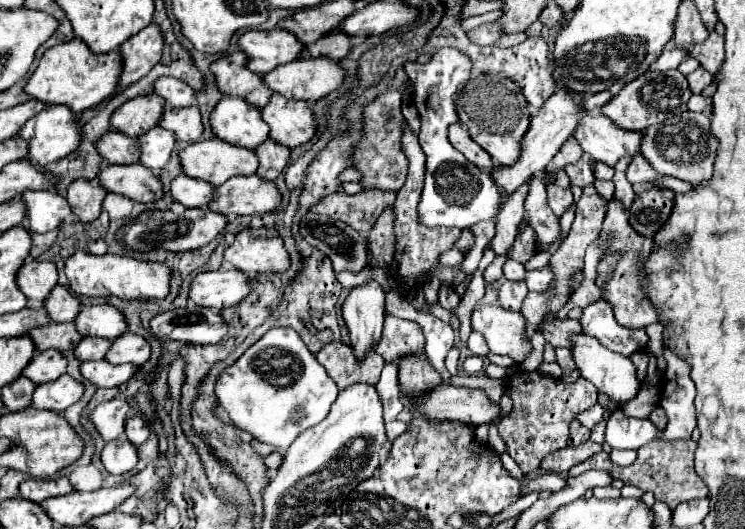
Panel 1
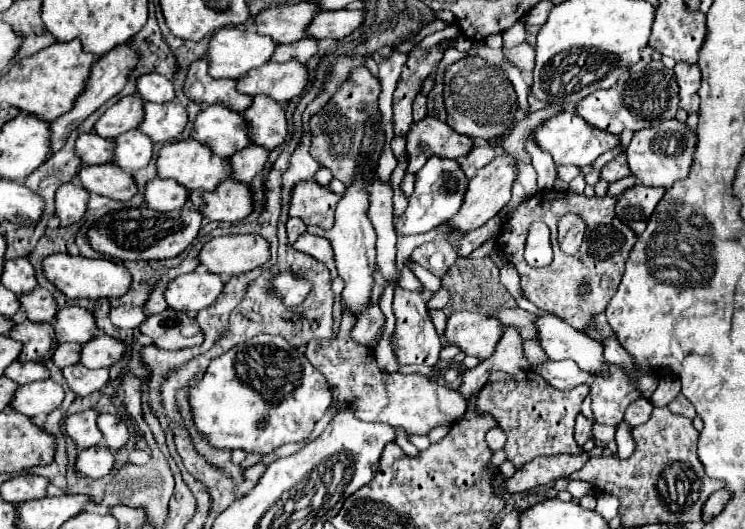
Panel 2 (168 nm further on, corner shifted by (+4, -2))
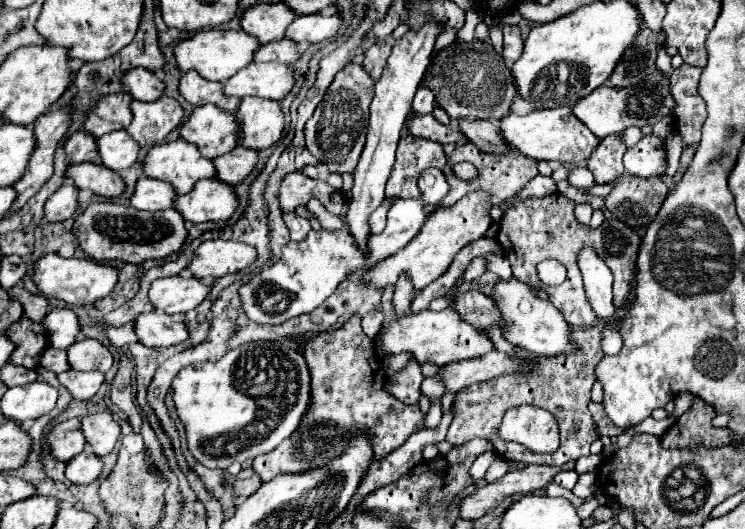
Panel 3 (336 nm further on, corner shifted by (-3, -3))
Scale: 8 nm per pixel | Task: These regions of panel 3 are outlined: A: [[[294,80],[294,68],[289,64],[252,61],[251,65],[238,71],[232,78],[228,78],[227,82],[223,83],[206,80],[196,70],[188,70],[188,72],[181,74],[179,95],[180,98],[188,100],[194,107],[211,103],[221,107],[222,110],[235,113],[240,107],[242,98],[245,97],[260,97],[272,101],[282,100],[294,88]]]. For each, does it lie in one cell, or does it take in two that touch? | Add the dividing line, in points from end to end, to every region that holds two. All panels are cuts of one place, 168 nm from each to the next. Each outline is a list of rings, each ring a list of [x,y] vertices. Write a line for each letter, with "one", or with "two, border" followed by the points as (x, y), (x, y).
A: two, border (223, 82), (223, 91), (225, 93), (236, 95), (241, 99)

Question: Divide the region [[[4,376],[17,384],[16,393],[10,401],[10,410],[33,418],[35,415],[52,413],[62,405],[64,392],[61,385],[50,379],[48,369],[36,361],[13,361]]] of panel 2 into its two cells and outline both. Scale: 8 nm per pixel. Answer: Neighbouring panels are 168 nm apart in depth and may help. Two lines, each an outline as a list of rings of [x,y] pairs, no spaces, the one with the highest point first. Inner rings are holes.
[[[13,361],[8,369],[5,369],[4,376],[14,381],[17,386],[34,383],[50,378],[48,369],[42,363],[36,361],[21,362]]]
[[[43,379],[17,387],[10,410],[22,413],[22,416],[33,418],[35,415],[52,413],[62,405],[64,392],[61,385],[52,379]]]

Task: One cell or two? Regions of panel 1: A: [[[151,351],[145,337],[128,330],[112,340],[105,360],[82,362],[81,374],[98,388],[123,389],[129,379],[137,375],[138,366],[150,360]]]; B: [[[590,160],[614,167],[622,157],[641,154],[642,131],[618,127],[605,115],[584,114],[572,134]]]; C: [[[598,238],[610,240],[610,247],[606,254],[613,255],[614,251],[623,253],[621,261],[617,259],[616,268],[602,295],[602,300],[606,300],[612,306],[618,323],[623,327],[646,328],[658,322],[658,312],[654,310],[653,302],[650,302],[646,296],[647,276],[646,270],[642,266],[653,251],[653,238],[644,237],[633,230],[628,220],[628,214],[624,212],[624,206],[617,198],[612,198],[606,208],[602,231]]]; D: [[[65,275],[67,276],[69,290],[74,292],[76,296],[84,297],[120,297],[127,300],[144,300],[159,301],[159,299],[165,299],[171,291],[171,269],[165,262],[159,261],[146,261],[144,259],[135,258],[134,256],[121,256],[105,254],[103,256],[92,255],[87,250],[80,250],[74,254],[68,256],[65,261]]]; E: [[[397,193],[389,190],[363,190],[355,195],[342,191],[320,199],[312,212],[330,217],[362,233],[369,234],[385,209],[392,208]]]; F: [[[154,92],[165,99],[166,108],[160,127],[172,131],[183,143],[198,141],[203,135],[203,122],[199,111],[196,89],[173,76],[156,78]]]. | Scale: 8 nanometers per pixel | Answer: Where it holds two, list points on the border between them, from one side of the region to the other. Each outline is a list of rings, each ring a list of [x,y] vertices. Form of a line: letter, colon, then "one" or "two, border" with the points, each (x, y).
A: two, border (105, 360), (114, 364), (132, 362), (138, 365)
B: one
C: one
D: one
E: one
F: two, border (195, 104), (182, 107), (166, 106)

